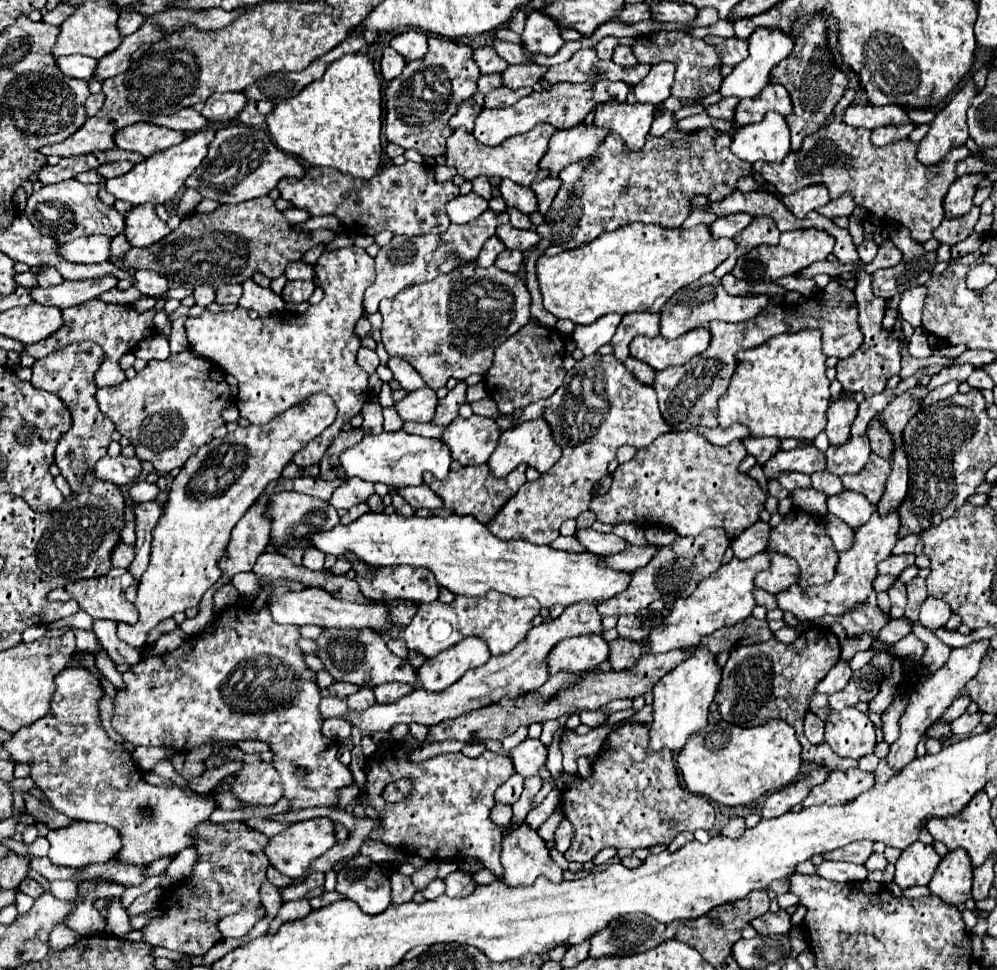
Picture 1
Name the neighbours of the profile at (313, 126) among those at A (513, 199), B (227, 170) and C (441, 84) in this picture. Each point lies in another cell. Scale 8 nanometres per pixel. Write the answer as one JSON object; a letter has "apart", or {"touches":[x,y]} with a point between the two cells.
{"A":"apart","B":{"touches":[282,149]},"C":{"touches":[382,121]}}

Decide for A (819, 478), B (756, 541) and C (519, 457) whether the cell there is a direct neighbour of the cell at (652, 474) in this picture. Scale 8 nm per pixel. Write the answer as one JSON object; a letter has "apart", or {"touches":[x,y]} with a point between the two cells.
{"A":"apart","B":{"touches":[744,529]},"C":"apart"}

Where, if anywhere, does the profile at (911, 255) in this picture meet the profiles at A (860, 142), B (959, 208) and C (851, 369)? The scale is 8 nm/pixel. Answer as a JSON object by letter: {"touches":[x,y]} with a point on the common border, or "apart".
{"A":{"touches":[914,239]},"B":"apart","C":{"touches":[872,290]}}

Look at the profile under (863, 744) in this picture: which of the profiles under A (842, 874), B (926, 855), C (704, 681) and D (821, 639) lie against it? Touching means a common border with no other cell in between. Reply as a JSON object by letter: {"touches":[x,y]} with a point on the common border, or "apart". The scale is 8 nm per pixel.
{"A":"apart","B":"apart","C":"apart","D":{"touches":[840,755]}}

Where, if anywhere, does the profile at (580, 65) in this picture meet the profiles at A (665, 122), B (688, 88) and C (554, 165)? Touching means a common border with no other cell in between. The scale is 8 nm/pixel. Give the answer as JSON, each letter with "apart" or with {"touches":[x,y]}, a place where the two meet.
{"A":"apart","B":{"touches":[644,63]},"C":"apart"}

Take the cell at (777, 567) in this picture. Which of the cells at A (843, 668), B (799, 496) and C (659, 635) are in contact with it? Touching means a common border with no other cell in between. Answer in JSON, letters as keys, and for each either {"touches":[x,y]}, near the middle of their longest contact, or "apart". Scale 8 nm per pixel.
{"A":"apart","B":"apart","C":{"touches":[762,570]}}

